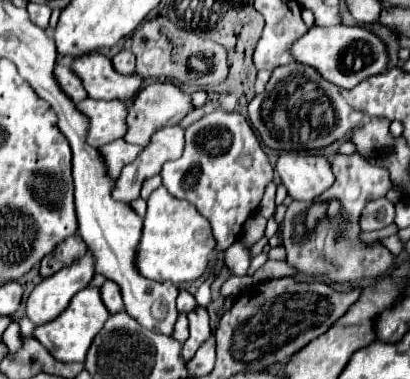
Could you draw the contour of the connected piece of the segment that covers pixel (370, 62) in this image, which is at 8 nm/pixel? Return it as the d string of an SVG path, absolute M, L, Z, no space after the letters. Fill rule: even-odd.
M344 24L330 26L330 28L322 28L322 26L310 28L308 34L296 42L292 54L294 54L296 62L318 68L318 72L324 78L330 78L330 82L334 82L336 86L342 86L342 88L356 86L364 78L384 72L388 68L388 60L390 60L388 46L370 28L344 26Z

